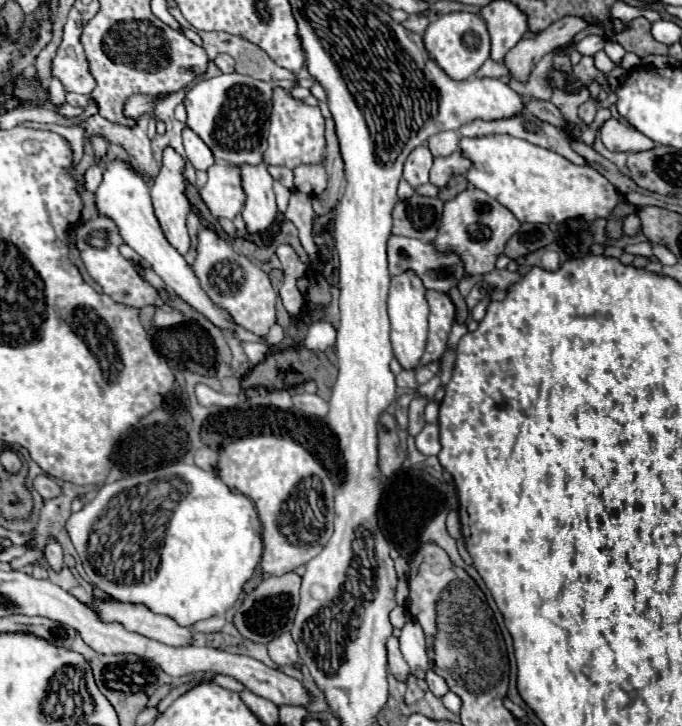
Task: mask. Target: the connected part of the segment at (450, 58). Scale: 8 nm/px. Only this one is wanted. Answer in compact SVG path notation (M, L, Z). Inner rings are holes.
M453 11L439 15L429 23L423 39L429 55L439 63L439 67L443 67L447 75L459 81L471 77L483 65L483 61L489 59L489 33L485 21L477 13Z

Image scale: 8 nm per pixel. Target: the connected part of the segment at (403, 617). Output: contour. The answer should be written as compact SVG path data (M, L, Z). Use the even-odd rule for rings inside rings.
M397 607L397 609L391 611L391 625L393 627L399 627L401 629L407 621L411 621L411 615L407 613L405 607Z

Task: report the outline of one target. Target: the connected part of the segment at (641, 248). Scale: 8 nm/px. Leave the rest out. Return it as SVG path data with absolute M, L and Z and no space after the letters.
M642 242L639 244L627 245L624 248L624 252L632 254L632 255L638 255L638 256L645 257L652 262L658 261L655 255L653 255L652 245L650 242L644 242L644 243Z

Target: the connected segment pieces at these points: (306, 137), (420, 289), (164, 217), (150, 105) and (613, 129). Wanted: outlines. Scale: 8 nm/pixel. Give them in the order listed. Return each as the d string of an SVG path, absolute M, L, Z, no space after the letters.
M281 87L273 91L273 113L271 113L271 127L269 127L269 147L265 155L265 163L283 165L283 167L297 167L303 163L319 163L325 159L325 137L323 137L323 115L319 107L303 105L301 101L293 99Z
M411 271L391 277L391 287L389 287L389 319L391 319L391 343L393 343L393 353L395 359L403 369L417 369L419 359L425 351L425 341L427 341L427 315L429 307L425 301L425 287L419 283L417 275L411 275Z
M165 147L163 151L163 161L161 161L161 169L155 177L155 183L151 187L151 199L153 199L153 207L155 207L155 215L163 227L163 233L167 235L169 243L179 251L179 253L187 253L189 251L189 235L187 235L187 213L191 211L191 203L185 195L187 189L187 179L185 179L185 159L173 149L173 147Z
M161 93L161 95L133 95L125 101L123 105L123 115L133 119L133 117L139 117L143 113L149 113L153 111L169 93Z
M607 119L601 125L601 141L609 151L625 151L625 153L635 153L635 151L647 151L655 147L655 143L639 133L635 127L621 119Z

